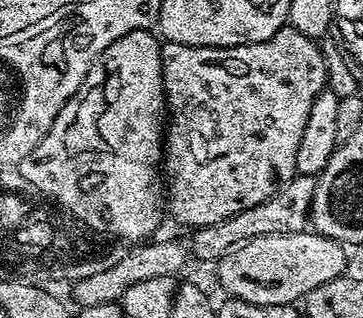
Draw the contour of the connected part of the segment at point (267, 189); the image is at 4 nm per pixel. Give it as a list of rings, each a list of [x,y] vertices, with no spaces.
[[[282,29],[273,35],[266,43],[241,43],[237,47],[196,47],[195,45],[187,45],[186,43],[170,43],[166,42],[161,49],[161,68],[163,69],[163,77],[165,78],[165,97],[167,100],[167,111],[171,116],[171,122],[167,127],[167,167],[173,170],[173,215],[181,223],[186,223],[189,229],[198,227],[206,227],[207,225],[215,225],[221,223],[224,219],[230,219],[232,215],[238,215],[240,211],[247,211],[260,203],[266,203],[270,197],[278,190],[279,185],[284,185],[298,174],[297,170],[297,154],[300,151],[301,138],[307,129],[308,121],[315,114],[313,106],[317,103],[317,98],[321,95],[321,90],[326,90],[327,74],[326,74],[326,52],[321,52],[318,45],[312,38],[305,36],[303,33],[294,29]]]

